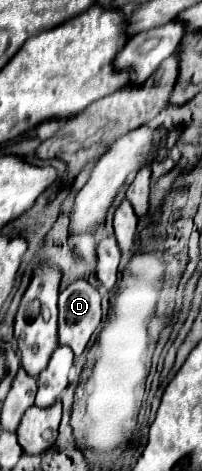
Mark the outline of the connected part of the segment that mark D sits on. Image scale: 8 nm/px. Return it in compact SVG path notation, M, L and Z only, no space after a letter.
M75 280L59 294L59 344L71 342L75 356L83 354L101 322L101 296L85 280Z

